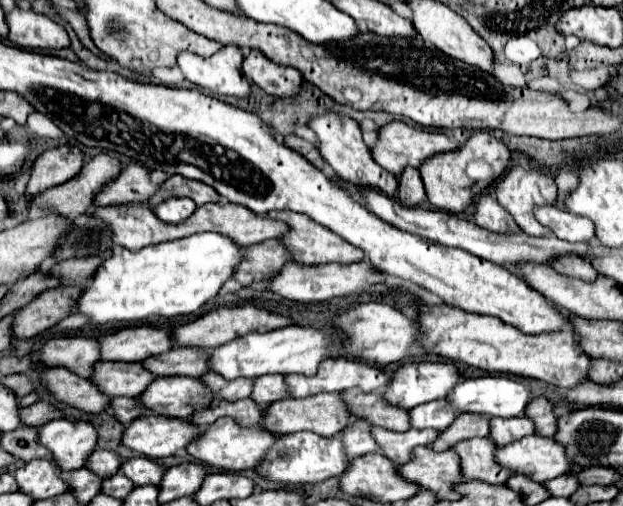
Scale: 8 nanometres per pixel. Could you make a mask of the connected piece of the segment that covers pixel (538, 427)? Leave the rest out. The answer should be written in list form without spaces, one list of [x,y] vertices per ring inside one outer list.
[[[533,397],[523,415],[527,415],[535,423],[535,435],[543,437],[555,435],[557,417],[553,415],[553,403],[549,403],[545,397]]]

